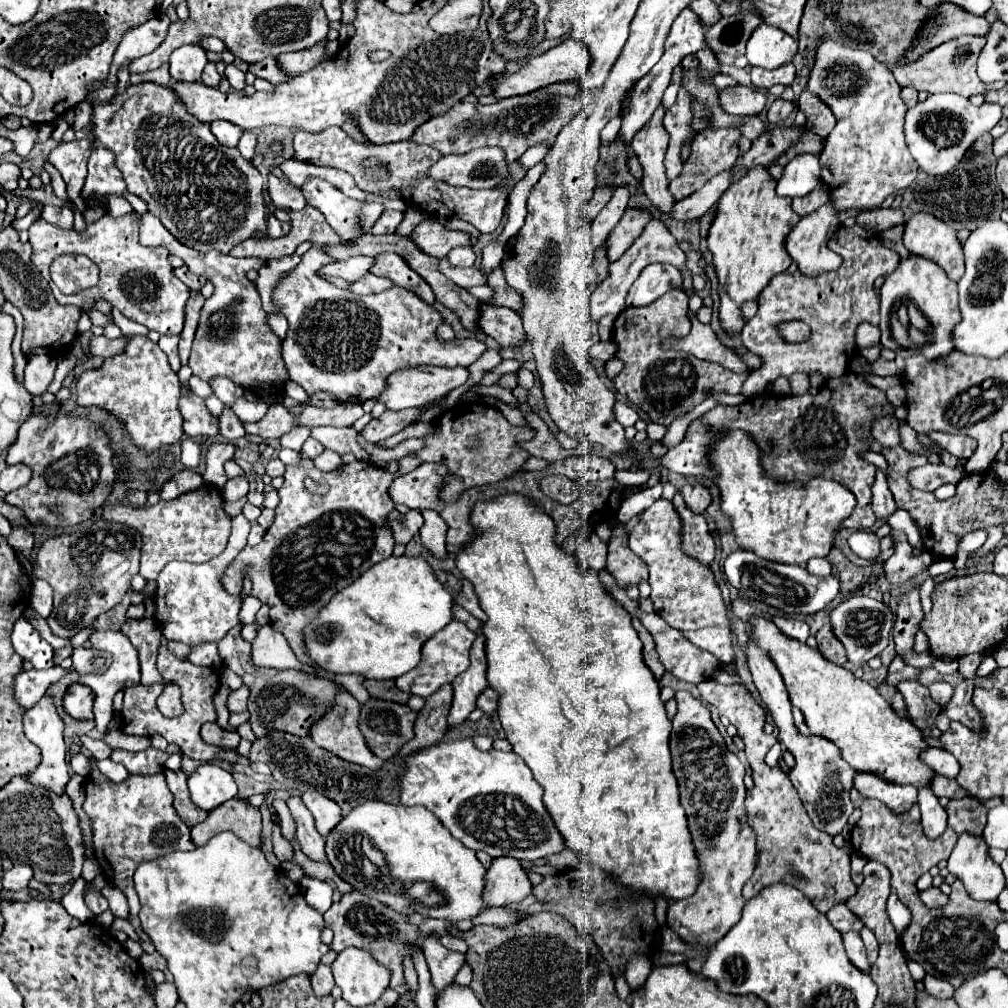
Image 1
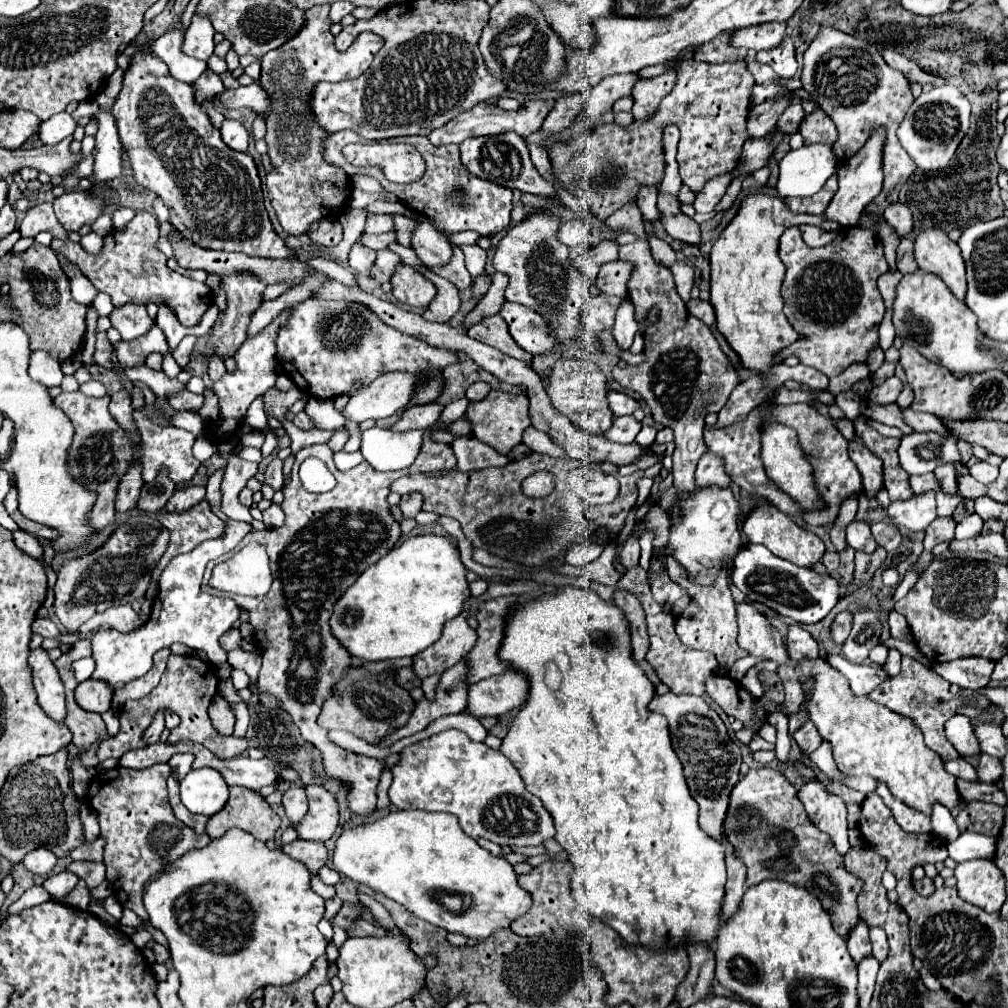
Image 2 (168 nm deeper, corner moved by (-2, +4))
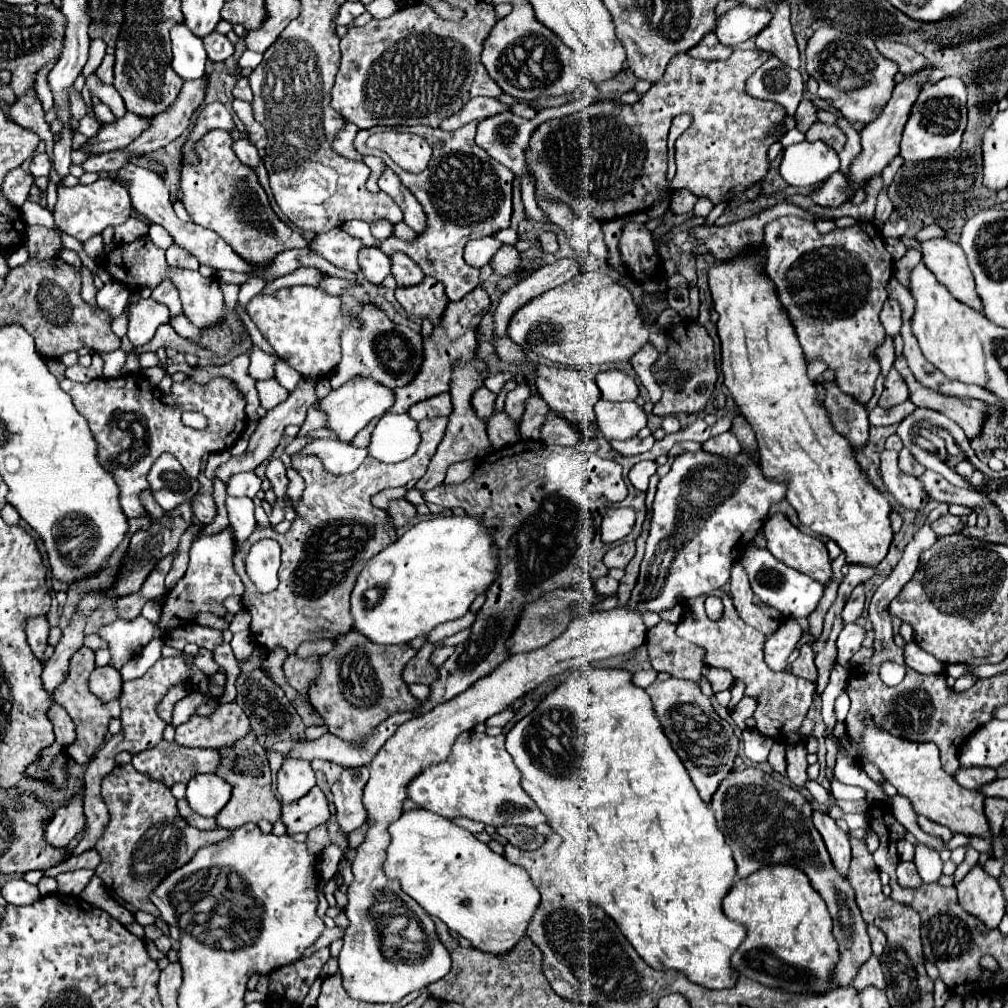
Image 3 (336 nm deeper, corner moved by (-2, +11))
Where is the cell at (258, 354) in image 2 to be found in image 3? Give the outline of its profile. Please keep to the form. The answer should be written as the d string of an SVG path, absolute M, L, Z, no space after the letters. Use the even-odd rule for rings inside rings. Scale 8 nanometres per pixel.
M142 373L118 375L114 379L94 379L90 383L64 379L60 387L72 397L74 407L88 421L90 431L98 441L98 459L114 473L114 479L120 485L120 505L128 517L148 515L140 501L140 493L150 489L148 471L158 455L174 455L190 477L198 477L202 455L230 449L242 437L246 427L246 401L236 391L234 381L226 377L216 377L206 385L200 385L192 375L188 375L184 381L174 383L170 393L162 393ZM184 411L204 413L208 417L208 427L202 431L186 427L180 421Z

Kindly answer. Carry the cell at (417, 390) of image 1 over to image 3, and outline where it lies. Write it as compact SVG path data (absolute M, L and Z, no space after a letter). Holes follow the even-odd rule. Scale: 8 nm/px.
M356 377L350 383L332 389L326 397L322 397L318 401L318 409L324 411L326 415L326 429L336 433L338 439L342 441L352 441L354 435L364 429L374 417L382 417L388 407L392 407L394 403L394 391L384 387L382 383L374 381L374 379L364 379L364 377Z

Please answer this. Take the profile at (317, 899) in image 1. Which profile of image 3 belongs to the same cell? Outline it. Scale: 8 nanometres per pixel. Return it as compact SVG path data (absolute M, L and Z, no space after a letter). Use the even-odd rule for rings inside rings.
M330 843L322 855L320 855L320 875L324 879L332 879L336 875L336 867L338 867L338 861L342 859L344 851L336 845L336 843Z

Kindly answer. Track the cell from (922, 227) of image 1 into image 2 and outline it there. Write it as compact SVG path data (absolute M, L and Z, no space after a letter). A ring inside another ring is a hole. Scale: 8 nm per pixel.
M924 228L914 240L914 256L922 270L938 274L952 294L964 300L966 268L958 244L940 228Z

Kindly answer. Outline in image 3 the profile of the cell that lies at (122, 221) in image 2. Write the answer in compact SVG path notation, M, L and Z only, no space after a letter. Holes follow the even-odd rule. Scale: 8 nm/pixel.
M130 217L126 223L114 227L114 243L116 245L130 243L132 239L138 239L138 237L142 237L146 233L148 233L148 225L138 217Z

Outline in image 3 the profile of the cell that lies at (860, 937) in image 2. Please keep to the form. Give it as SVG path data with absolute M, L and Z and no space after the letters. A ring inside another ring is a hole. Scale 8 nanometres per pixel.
M870 957L862 967L860 967L860 973L858 973L858 979L854 979L854 989L856 991L862 991L866 987L878 987L882 991L886 991L886 979L884 979L884 973L880 969L880 961L878 957Z

